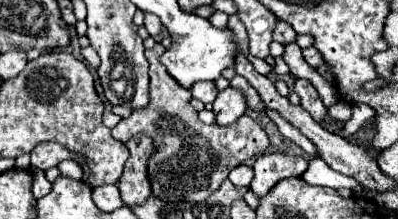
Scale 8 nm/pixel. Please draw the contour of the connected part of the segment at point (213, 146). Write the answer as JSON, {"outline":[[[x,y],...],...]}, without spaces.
{"outline":[[[156,43],[152,49],[146,49],[150,77],[150,100],[148,107],[144,107],[142,111],[134,109],[130,117],[122,119],[112,129],[112,137],[118,139],[118,141],[122,141],[122,143],[128,143],[128,139],[132,139],[138,133],[150,135],[154,139],[154,147],[156,147],[154,155],[150,155],[150,159],[148,159],[148,179],[150,179],[150,185],[152,185],[152,195],[158,197],[158,199],[162,199],[162,201],[168,201],[168,203],[178,203],[178,201],[202,203],[202,201],[206,201],[222,185],[222,181],[228,177],[228,173],[234,167],[238,167],[240,163],[244,163],[246,159],[250,159],[254,155],[266,153],[268,147],[270,147],[270,141],[268,141],[266,131],[252,117],[248,117],[248,115],[242,115],[236,123],[232,123],[228,127],[204,125],[198,119],[198,113],[190,107],[190,91],[182,89],[180,83],[174,83],[174,79],[170,79],[170,73],[166,71],[166,67],[162,67],[160,55],[164,51],[166,49],[160,43]]]}

